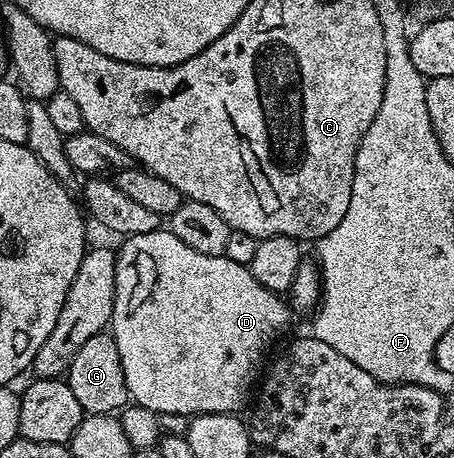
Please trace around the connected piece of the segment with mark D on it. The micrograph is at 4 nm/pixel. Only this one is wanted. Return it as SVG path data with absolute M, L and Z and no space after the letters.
M157 228L152 233L146 233L145 235L133 235L126 238L122 242L123 246L118 246L115 255L115 298L113 299L113 315L111 316L111 323L109 326L109 332L111 338L117 343L117 351L121 354L121 371L125 371L125 383L127 384L128 398L134 404L145 407L149 411L160 415L166 415L166 413L176 413L177 416L183 417L182 419L190 419L195 416L196 413L235 413L238 410L238 405L242 403L243 396L251 389L251 380L255 377L255 368L259 365L259 360L263 357L263 352L271 345L271 340L279 333L279 328L287 321L287 313L289 314L289 305L286 300L280 294L269 291L265 287L261 287L261 283L257 283L257 279L253 279L250 268L241 263L233 263L233 259L228 257L214 257L213 255L201 255L201 251L193 251L193 247L185 247L185 243L181 243L181 239L177 239L177 235L173 235L169 231L164 231L162 228Z

